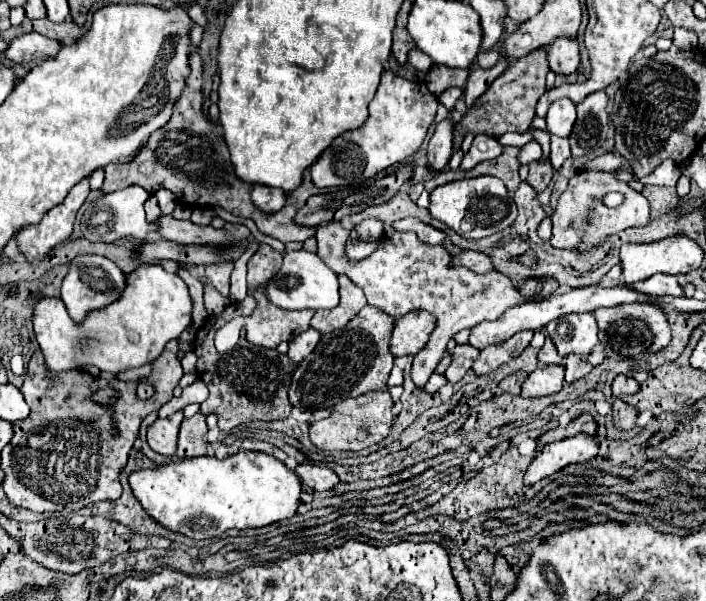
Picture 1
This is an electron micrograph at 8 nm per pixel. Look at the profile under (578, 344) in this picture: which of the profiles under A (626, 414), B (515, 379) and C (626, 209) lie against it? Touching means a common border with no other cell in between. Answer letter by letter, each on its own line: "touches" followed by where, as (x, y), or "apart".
A: apart
B: apart
C: apart

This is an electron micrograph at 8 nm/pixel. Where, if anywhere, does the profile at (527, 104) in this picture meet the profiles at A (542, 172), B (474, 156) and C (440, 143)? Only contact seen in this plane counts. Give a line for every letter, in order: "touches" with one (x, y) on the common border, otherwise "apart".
A: apart
B: touches (487, 134)
C: touches (453, 137)

